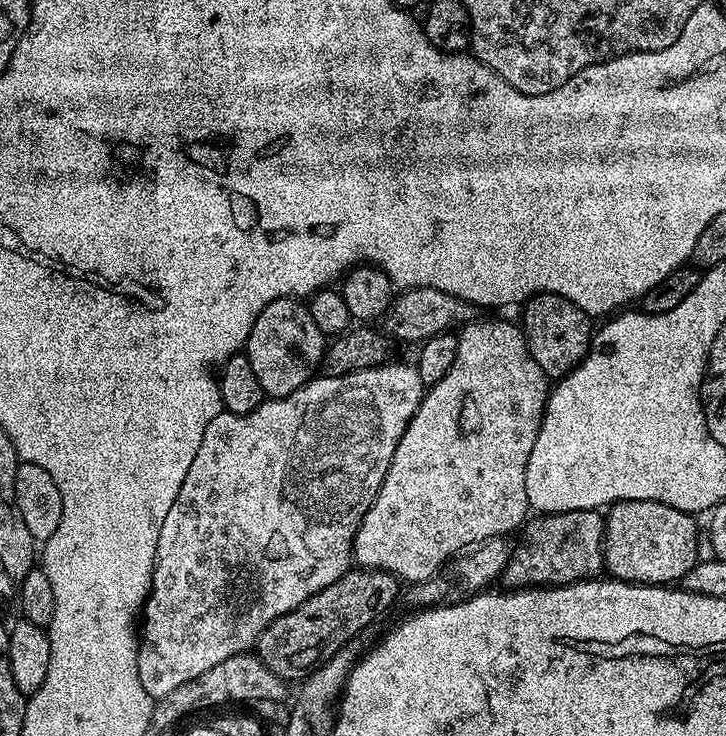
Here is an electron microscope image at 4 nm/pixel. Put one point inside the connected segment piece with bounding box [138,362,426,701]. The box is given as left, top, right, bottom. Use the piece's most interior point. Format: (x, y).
(267, 516)

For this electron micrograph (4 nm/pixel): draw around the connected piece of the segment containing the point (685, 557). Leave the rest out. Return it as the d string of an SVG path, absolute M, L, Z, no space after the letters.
M623 500L621 504L611 505L604 516L604 566L607 575L614 580L625 580L627 584L675 585L698 563L696 520L695 515L653 500Z

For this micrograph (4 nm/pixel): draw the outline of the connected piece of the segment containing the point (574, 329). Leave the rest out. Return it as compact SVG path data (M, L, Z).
M539 292L537 296L530 297L523 305L522 311L524 311L522 331L528 349L534 362L542 366L545 376L549 378L565 376L584 361L584 355L592 345L593 317L587 316L581 308L574 306L574 302L549 292Z

